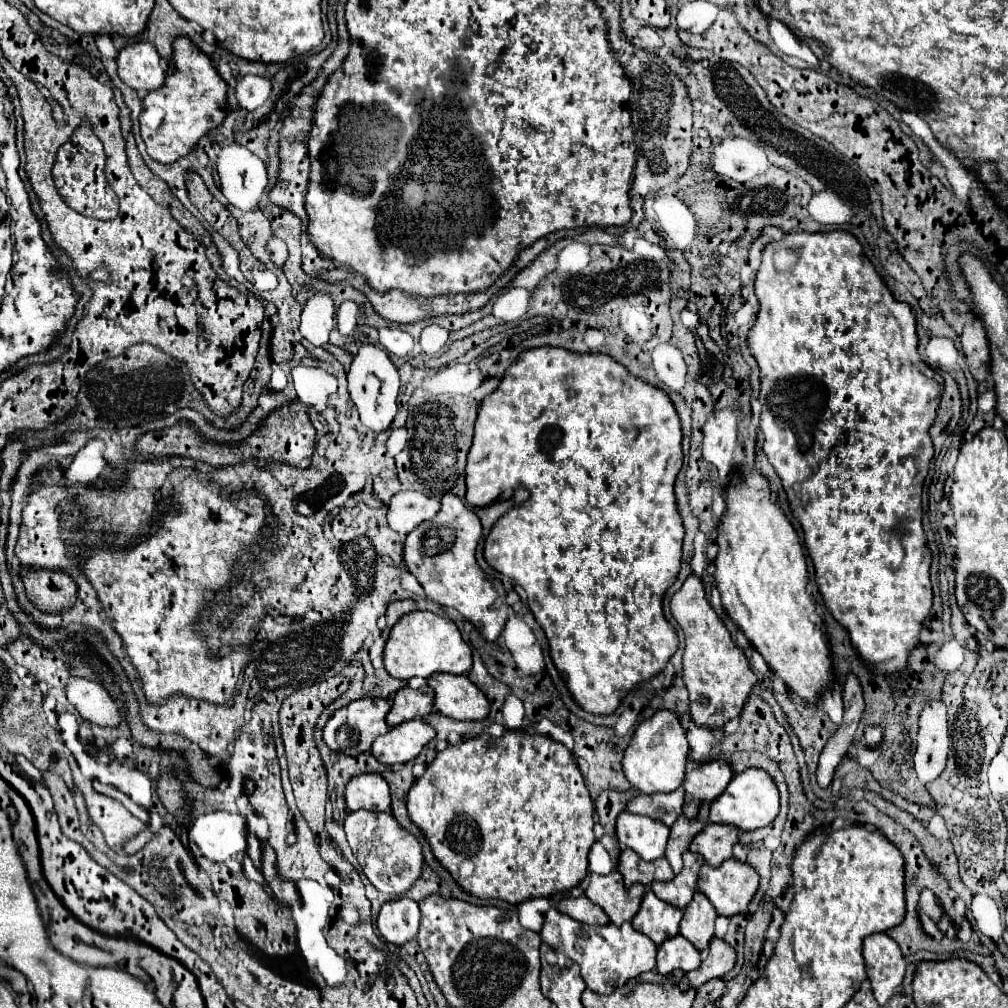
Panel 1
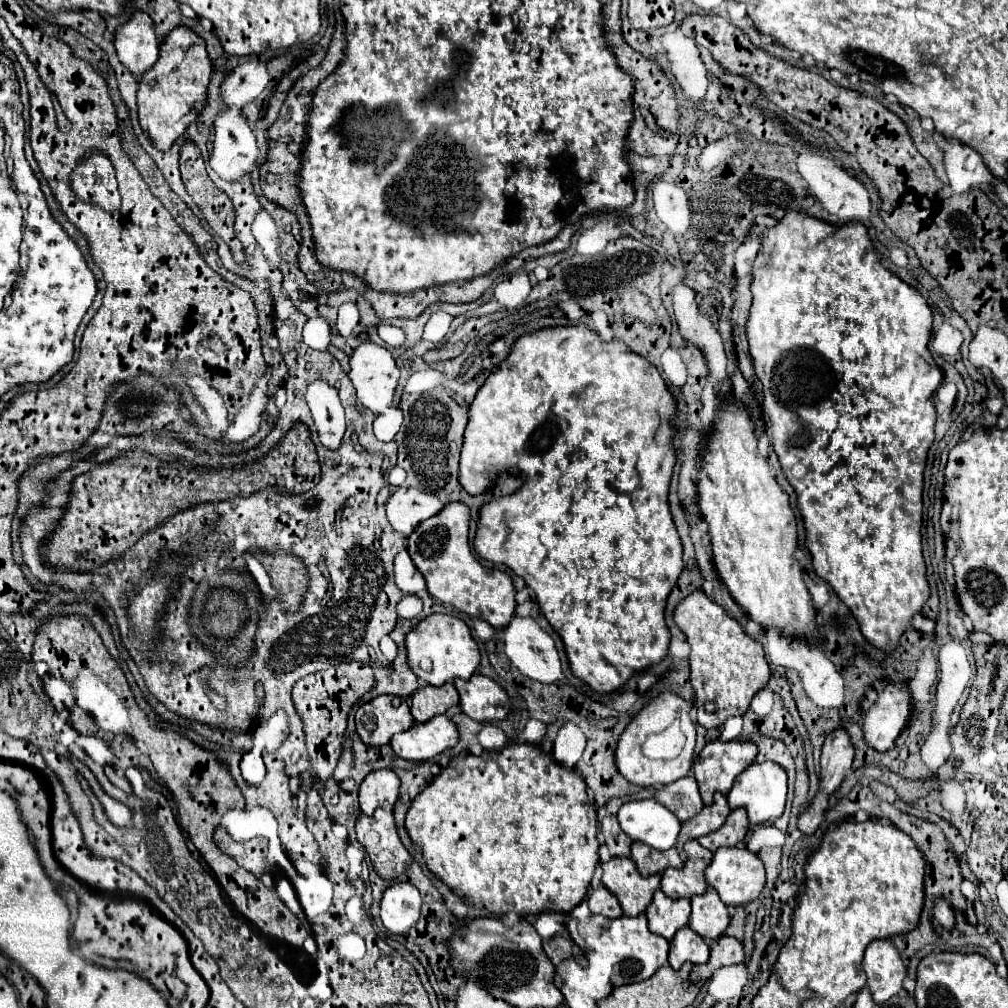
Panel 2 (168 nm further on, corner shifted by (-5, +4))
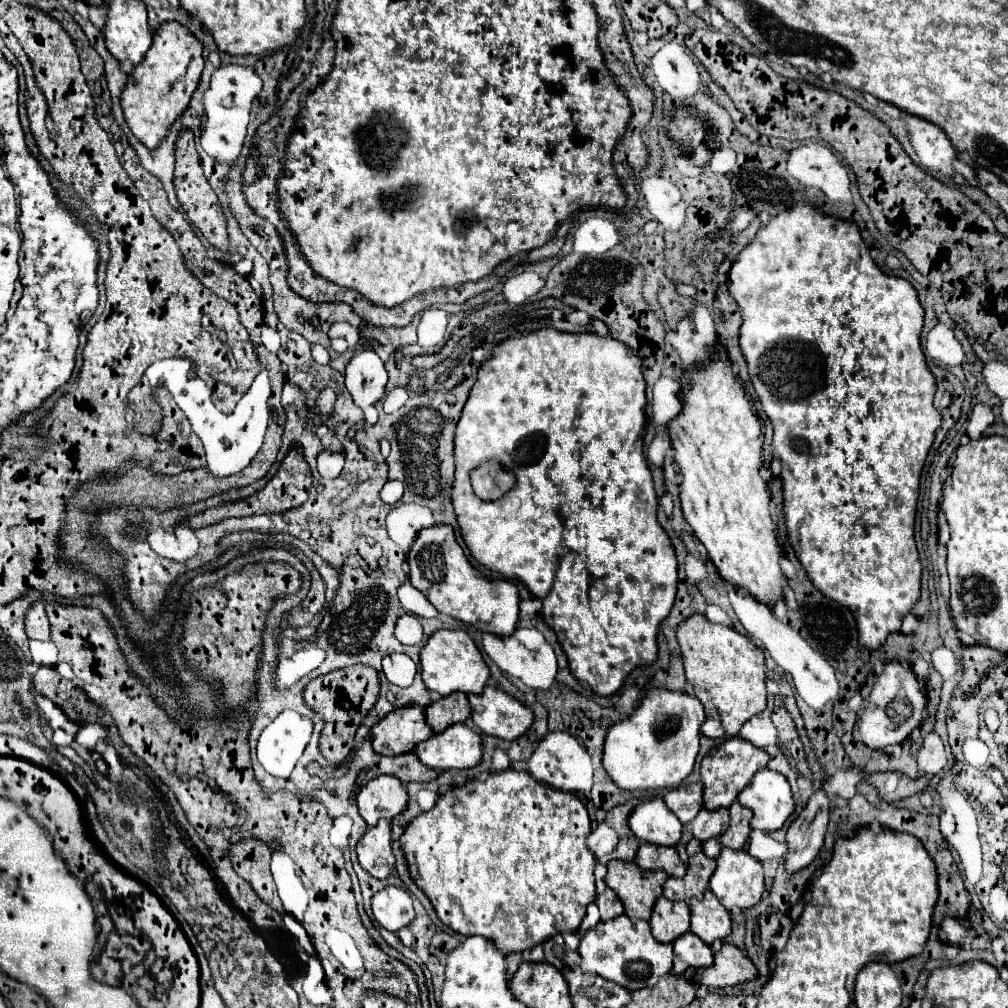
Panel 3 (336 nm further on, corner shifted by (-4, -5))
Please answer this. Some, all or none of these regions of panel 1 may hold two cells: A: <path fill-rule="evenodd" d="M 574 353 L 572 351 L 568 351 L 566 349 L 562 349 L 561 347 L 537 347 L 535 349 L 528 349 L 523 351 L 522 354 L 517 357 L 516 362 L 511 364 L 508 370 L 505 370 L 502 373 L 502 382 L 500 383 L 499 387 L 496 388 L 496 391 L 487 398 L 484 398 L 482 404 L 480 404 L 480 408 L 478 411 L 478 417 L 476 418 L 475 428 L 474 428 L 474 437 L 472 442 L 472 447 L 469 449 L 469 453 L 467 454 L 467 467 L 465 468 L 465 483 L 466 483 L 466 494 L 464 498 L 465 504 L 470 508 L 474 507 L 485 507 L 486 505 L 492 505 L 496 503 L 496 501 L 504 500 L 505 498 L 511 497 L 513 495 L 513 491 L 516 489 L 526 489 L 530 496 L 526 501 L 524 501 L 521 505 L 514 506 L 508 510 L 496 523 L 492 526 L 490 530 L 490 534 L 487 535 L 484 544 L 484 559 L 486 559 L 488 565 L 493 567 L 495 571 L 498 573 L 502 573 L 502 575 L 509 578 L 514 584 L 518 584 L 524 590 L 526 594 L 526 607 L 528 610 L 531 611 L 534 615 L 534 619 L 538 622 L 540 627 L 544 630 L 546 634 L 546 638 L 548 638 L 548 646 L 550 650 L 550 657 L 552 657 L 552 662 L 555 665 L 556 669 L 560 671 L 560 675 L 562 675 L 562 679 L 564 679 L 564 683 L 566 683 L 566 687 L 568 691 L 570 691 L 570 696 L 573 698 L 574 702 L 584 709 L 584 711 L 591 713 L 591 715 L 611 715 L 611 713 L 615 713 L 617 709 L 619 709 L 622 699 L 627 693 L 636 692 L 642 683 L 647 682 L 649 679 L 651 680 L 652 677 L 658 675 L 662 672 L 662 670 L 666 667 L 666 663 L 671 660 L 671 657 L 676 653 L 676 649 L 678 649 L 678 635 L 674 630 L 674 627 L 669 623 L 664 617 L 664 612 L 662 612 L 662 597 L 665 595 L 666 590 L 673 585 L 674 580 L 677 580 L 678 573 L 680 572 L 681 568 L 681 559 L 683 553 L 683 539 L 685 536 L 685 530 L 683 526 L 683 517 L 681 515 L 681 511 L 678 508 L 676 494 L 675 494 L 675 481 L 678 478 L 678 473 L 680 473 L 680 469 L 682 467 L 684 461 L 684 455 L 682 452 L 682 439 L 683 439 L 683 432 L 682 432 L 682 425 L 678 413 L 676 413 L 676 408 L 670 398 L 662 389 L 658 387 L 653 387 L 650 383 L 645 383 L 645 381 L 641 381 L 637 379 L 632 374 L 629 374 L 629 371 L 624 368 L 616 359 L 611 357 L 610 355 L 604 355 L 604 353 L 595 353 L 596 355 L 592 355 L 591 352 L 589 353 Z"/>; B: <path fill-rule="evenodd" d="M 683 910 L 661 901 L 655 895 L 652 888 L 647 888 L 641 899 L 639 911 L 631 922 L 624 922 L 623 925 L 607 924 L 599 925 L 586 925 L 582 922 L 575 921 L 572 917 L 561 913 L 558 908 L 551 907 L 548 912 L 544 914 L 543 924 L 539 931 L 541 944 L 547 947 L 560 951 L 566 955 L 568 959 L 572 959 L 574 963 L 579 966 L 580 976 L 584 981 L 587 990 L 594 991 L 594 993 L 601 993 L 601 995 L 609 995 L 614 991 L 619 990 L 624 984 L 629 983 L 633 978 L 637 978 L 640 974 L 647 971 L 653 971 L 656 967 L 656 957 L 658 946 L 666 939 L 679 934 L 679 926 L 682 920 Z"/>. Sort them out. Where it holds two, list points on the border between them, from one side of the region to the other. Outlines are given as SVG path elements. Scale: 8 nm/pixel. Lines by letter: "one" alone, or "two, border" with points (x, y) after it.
A: one
B: two, border (631, 922), (631, 925), (636, 930), (646, 935), (657, 946)

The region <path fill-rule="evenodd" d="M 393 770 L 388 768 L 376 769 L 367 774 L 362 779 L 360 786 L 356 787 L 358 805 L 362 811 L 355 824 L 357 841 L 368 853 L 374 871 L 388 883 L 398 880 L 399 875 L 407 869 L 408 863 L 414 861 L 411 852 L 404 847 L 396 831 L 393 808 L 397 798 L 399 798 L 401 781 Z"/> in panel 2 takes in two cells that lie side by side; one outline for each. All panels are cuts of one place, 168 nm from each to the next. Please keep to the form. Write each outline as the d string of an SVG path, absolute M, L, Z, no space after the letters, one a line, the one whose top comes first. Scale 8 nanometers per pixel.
M376 769L366 775L356 787L358 805L362 814L373 815L377 808L392 811L399 798L401 781L394 769Z
M377 808L373 815L361 814L356 821L355 831L357 841L362 847L373 864L373 869L381 879L390 882L398 880L399 875L407 869L408 863L413 862L411 852L404 847L399 834L396 831L394 815L392 811L385 811L383 808Z

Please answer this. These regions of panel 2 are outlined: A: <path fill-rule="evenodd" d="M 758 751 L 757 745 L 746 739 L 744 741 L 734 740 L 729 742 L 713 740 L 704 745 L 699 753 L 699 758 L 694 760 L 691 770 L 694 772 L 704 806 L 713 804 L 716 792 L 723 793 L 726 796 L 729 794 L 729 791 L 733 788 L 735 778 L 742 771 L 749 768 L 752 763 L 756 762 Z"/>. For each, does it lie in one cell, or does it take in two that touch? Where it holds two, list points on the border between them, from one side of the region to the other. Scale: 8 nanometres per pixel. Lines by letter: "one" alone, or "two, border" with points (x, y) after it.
A: one

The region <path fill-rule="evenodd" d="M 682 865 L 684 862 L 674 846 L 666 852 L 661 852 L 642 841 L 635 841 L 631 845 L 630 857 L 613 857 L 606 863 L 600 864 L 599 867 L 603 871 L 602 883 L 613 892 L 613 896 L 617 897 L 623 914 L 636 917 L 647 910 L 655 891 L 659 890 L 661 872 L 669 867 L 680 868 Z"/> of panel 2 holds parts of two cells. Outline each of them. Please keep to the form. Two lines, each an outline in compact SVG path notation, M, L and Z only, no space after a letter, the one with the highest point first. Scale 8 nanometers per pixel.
M642 841L632 843L630 858L636 864L637 870L645 877L657 872L661 873L669 867L680 868L684 865L674 846L666 852L661 852Z
M613 857L599 867L603 871L602 883L617 897L623 914L629 917L647 910L655 891L660 888L662 874L641 875L630 857Z

